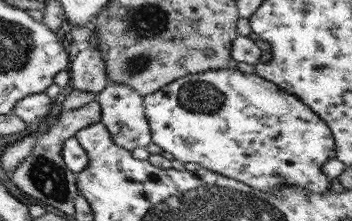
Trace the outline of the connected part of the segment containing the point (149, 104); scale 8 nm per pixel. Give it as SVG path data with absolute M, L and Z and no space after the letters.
M224 68L183 75L142 96L142 107L152 143L184 164L197 163L200 168L237 179L263 192L271 192L284 184L319 194L329 190L329 179L320 171L324 161L335 157L329 127L296 96L255 73Z

